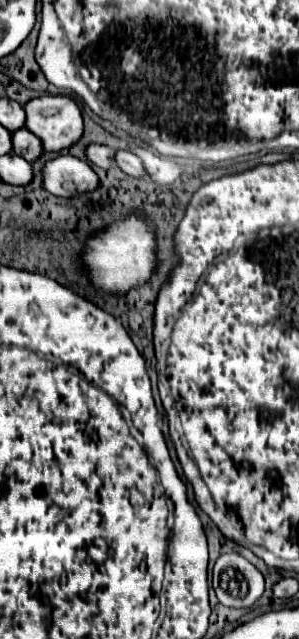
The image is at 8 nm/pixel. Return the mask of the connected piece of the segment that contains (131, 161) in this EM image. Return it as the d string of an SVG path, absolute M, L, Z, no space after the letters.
M119 150L119 152L117 152L117 166L119 166L125 174L129 174L129 176L133 176L133 178L147 178L147 176L145 176L145 168L143 168L143 164L141 164L141 158L135 156L133 152Z

